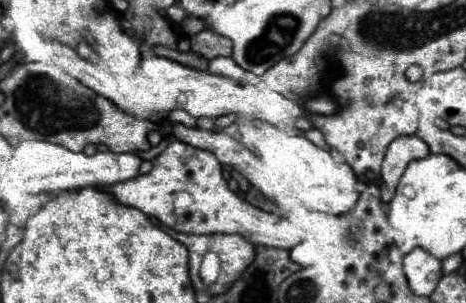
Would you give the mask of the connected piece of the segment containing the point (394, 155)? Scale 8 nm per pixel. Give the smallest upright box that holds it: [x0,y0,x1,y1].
[381,135,429,203]

